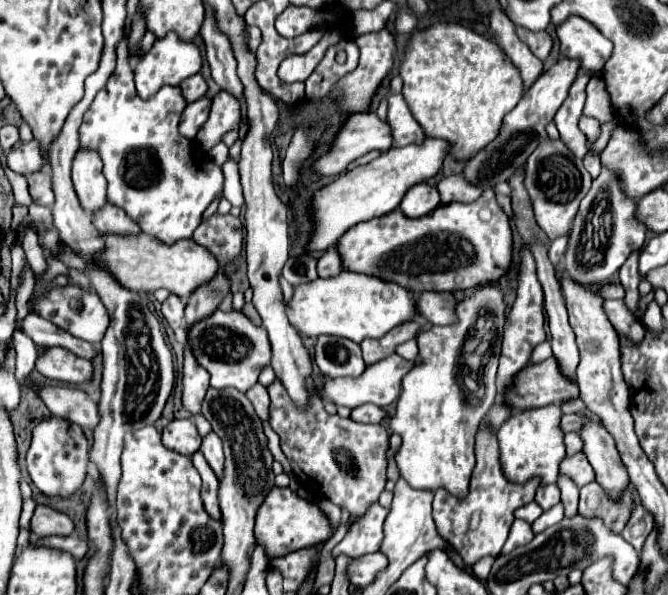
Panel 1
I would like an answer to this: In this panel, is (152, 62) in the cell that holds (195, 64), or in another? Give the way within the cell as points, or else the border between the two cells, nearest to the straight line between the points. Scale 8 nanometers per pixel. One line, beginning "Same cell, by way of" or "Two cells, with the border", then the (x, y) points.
Same cell, by way of (171, 52), (153, 62)

